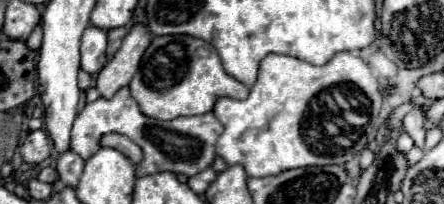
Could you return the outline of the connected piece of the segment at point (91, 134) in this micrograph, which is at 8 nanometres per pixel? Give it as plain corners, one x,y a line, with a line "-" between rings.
121,87
111,99
99,97
97,101
87,103
85,109
77,115
71,131
71,151
81,155
83,159
89,159
101,149
101,137
105,133
121,133
143,149
143,171
137,171
137,175
171,171
193,177
199,171
211,167
215,159
215,143
223,133
223,125
213,113
205,113
199,117
177,117
171,121
157,121
145,117
139,111
137,101
131,97
129,87

